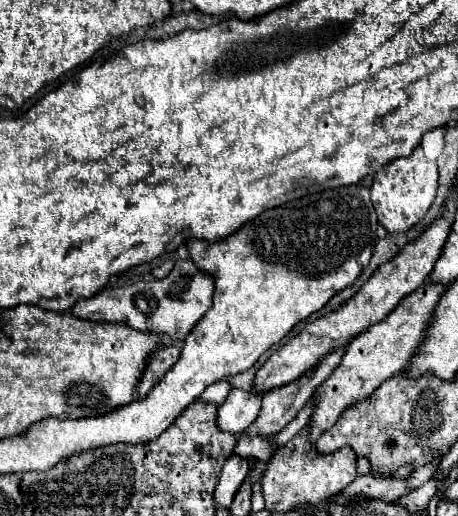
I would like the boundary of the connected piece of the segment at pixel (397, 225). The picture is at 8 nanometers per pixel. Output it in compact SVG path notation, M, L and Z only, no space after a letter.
M420 146L410 156L388 162L380 174L374 174L374 182L370 188L372 204L374 204L376 214L378 214L378 222L388 232L410 230L428 212L430 204L436 198L436 188L438 188L436 162L426 162Z

